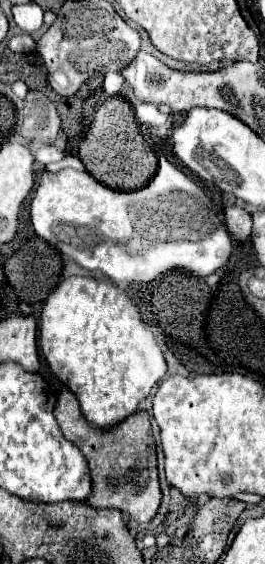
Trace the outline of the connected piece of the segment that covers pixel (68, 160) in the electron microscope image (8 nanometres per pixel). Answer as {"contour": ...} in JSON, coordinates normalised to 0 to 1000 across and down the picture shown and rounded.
{"contour":[[[245,275],[230,285],[177,293],[177,300],[200,303],[200,307],[215,307],[215,303],[230,303],[230,300],[253,300],[253,296],[275,296],[275,300],[291,300],[291,303],[321,303],[313,285],[306,285],[298,278],[283,278],[283,275]]]}

